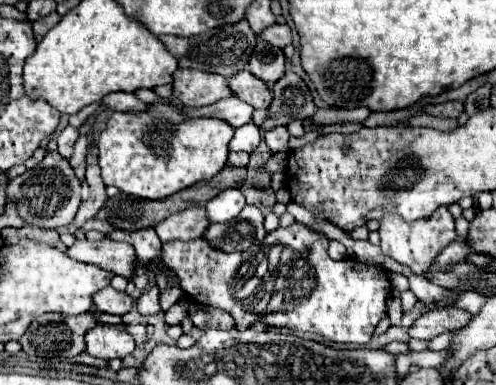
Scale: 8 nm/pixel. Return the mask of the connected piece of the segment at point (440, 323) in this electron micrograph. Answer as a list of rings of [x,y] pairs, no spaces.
[[[456,306],[434,308],[422,314],[410,328],[410,336],[418,340],[432,340],[438,334],[454,332],[460,326],[466,326],[472,314],[468,310],[460,310]]]

